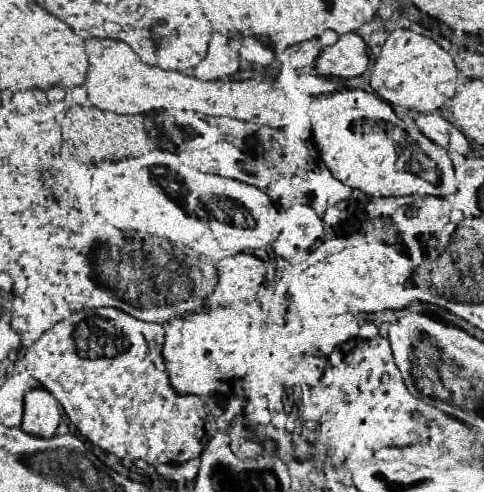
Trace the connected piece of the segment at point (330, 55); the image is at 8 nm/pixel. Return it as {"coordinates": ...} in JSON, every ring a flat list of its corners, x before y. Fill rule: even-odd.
{"coordinates":[[359,33,339,37,337,43,323,49,319,57,319,69,327,77,355,77,363,75,369,67,367,43]]}

